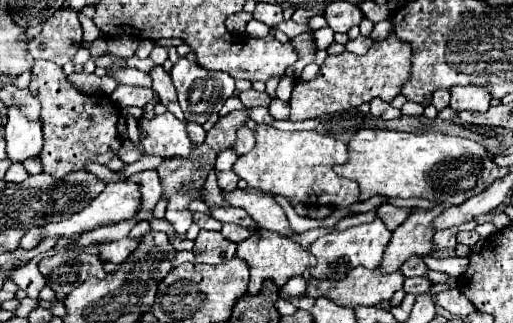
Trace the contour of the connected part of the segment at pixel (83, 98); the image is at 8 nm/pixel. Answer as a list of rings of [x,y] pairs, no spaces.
[[[35,61],[29,91],[41,101],[45,145],[39,157],[43,161],[45,173],[61,179],[75,169],[85,169],[85,163],[105,165],[107,161],[117,157],[117,151],[121,147],[121,141],[117,137],[119,111],[107,95],[85,95],[77,91],[63,69],[53,65],[51,61]]]

